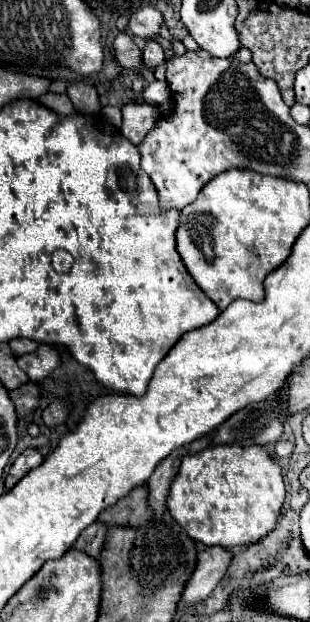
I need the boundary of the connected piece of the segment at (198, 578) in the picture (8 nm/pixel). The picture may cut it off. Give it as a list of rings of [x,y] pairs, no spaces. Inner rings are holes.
[[[221,546],[205,548],[203,552],[199,552],[197,568],[195,568],[193,576],[189,578],[183,598],[181,598],[183,606],[205,600],[215,590],[215,586],[223,580],[231,560],[233,560],[233,554]]]

